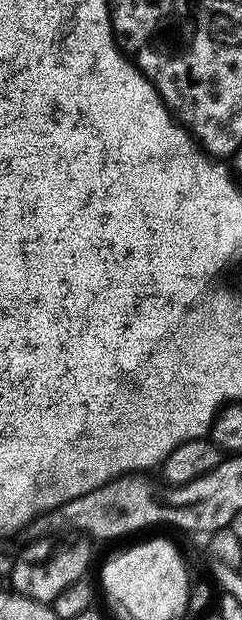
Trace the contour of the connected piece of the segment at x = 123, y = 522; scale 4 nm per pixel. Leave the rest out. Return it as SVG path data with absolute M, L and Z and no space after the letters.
M131 473L113 479L100 489L92 493L84 493L56 509L46 512L33 519L24 528L25 538L30 541L45 539L47 537L62 537L65 531L75 531L75 536L94 539L118 539L121 535L130 535L141 527L150 527L153 523L182 523L186 519L186 511L182 507L173 507L172 504L157 503L150 496L150 487L145 478Z

